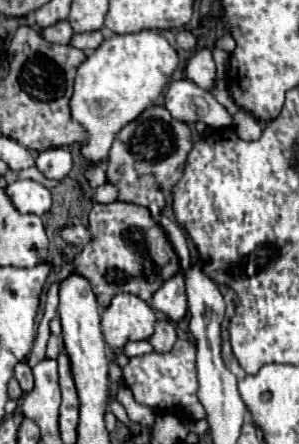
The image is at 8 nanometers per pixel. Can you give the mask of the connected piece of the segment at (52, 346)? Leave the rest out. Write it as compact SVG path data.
M51 335L49 345L47 345L47 357L49 357L49 359L57 359L57 355L61 353L61 349L63 349L63 339L61 339L61 335Z

